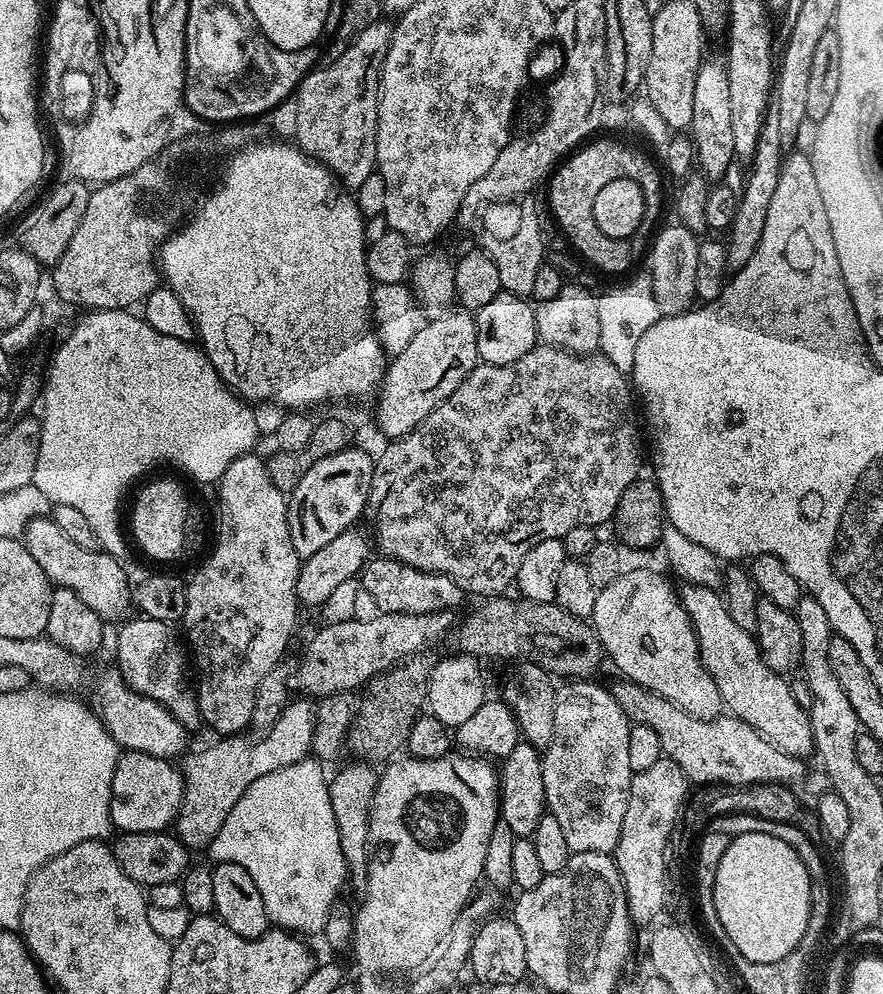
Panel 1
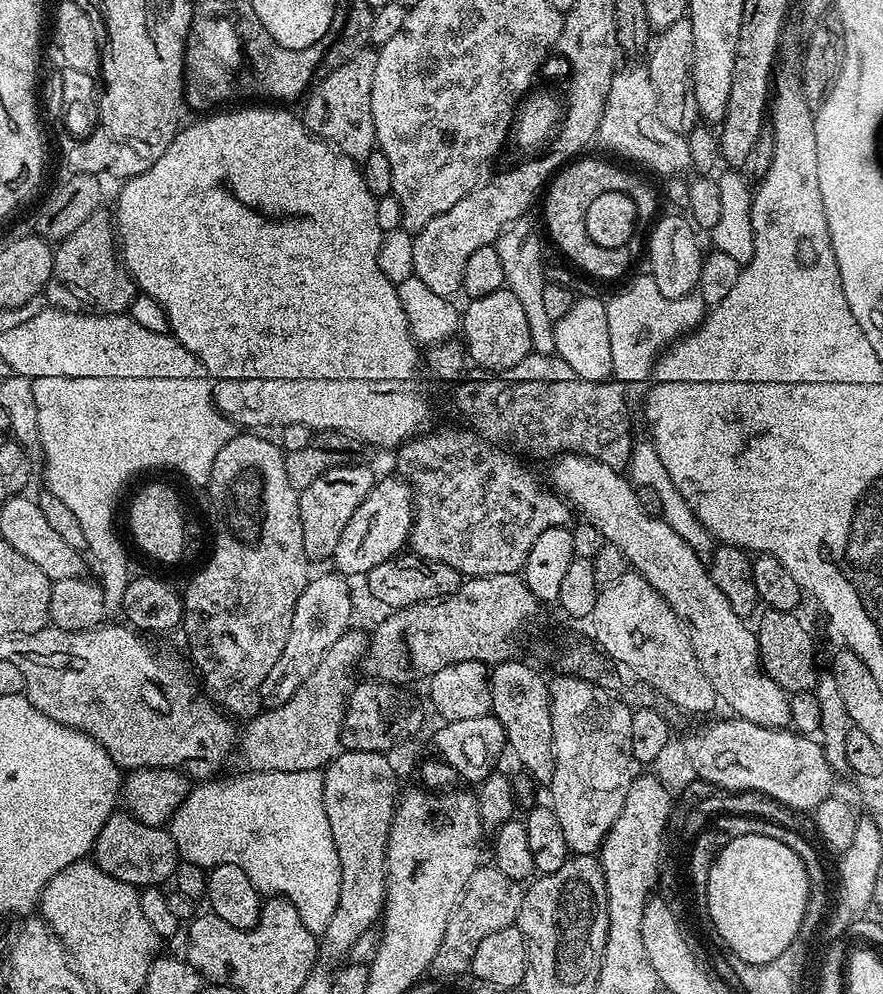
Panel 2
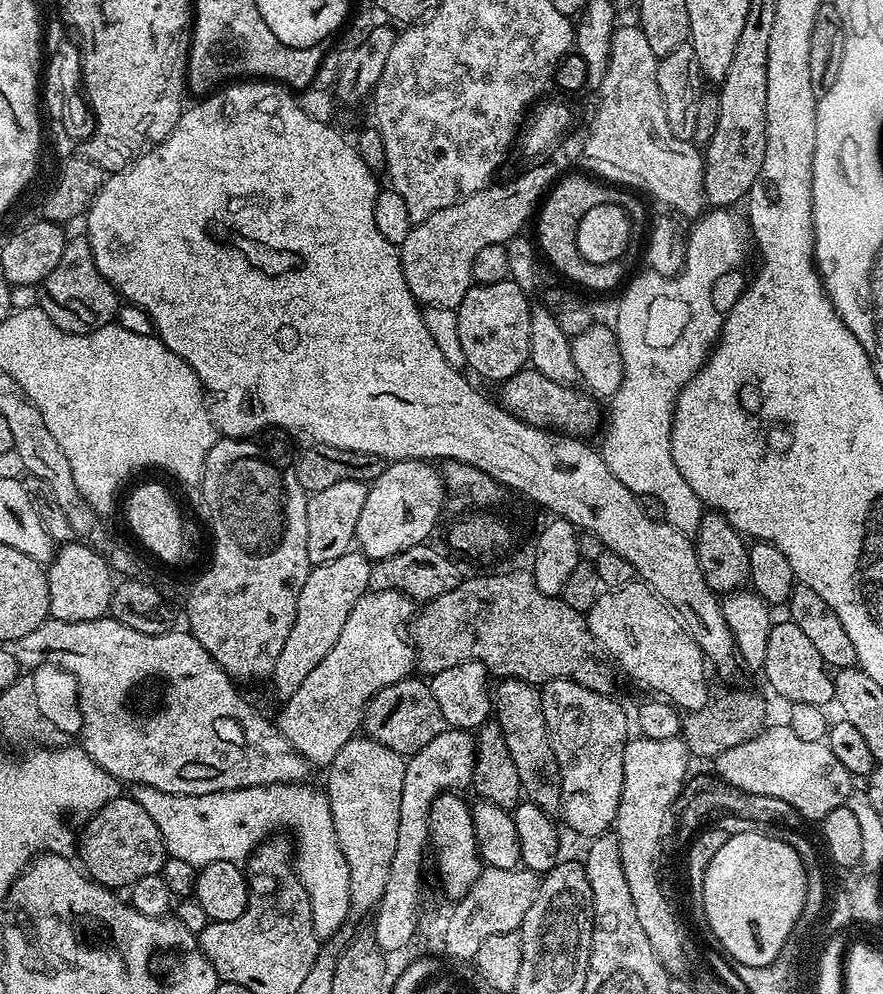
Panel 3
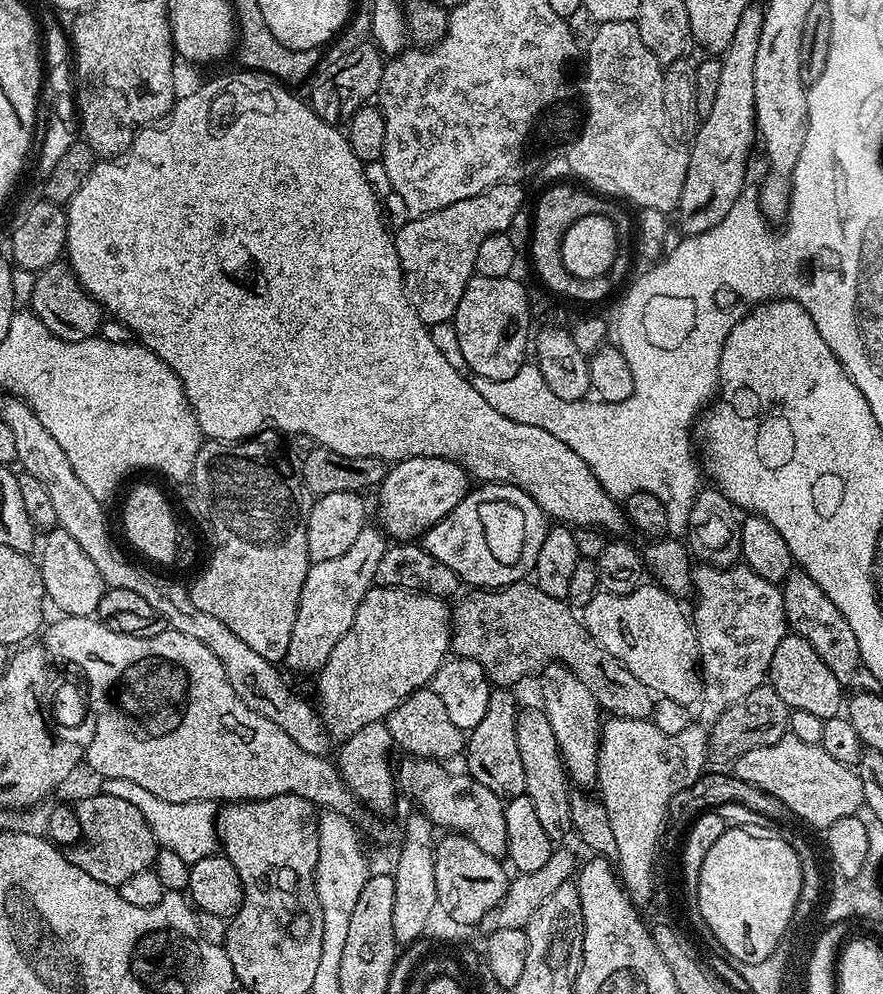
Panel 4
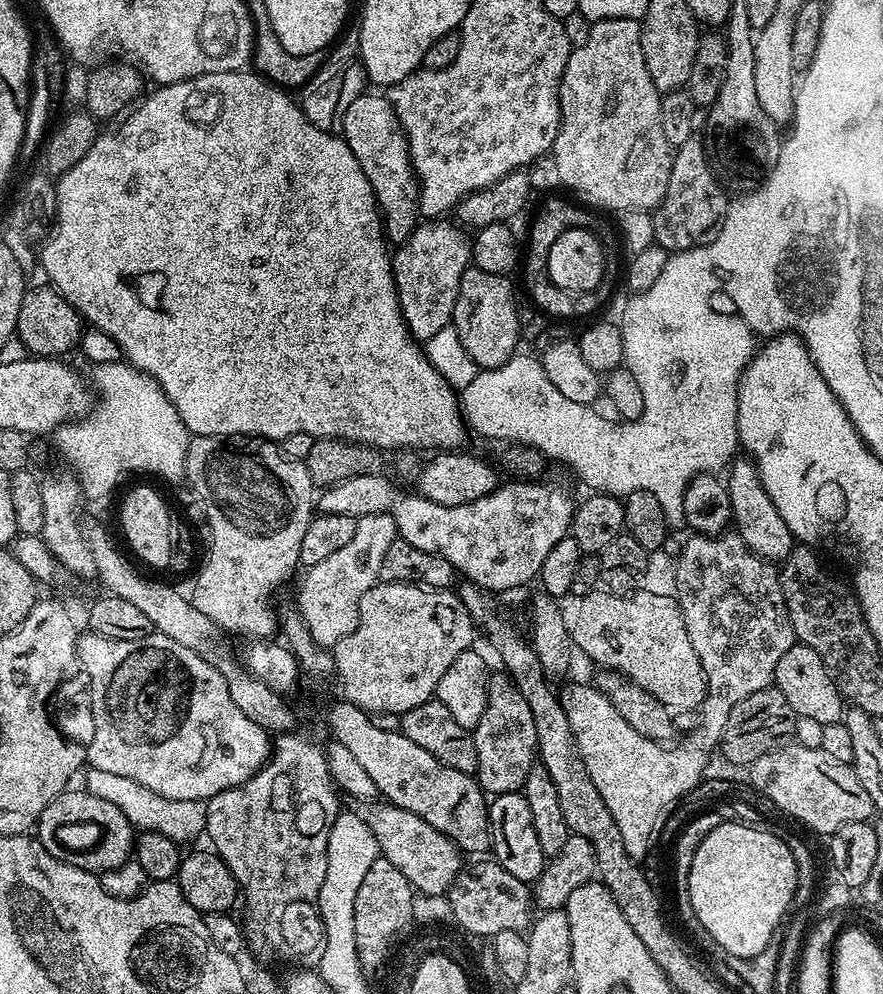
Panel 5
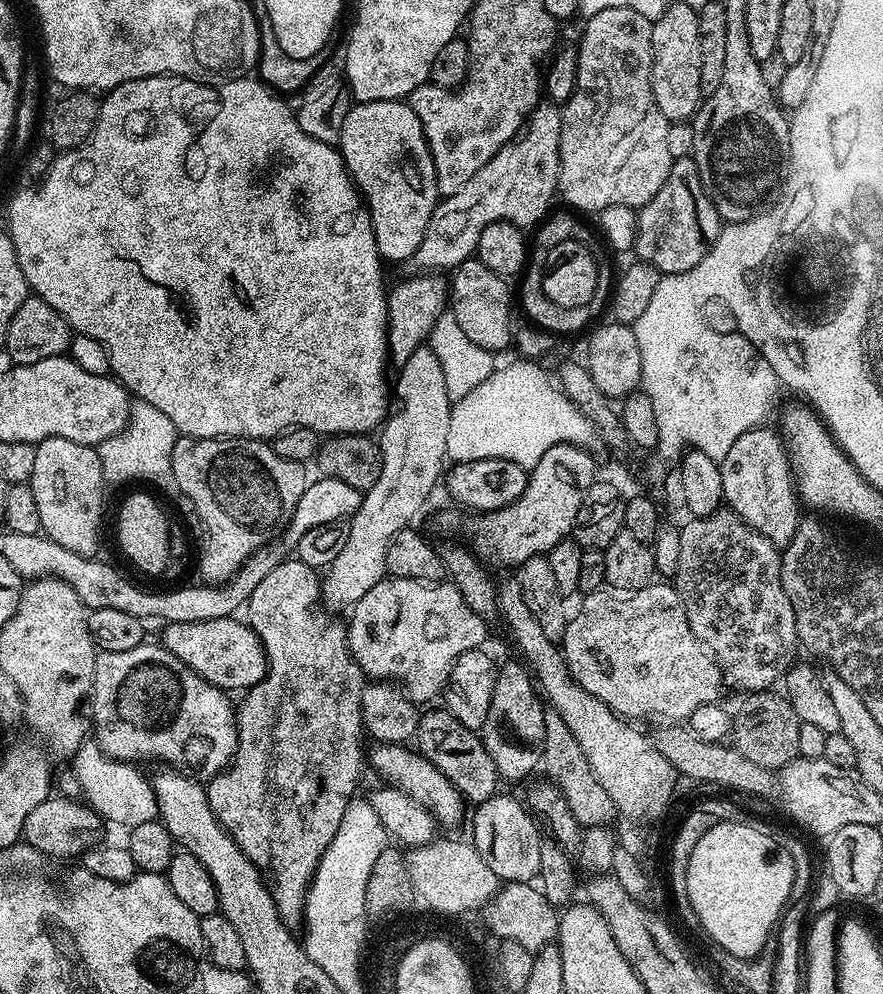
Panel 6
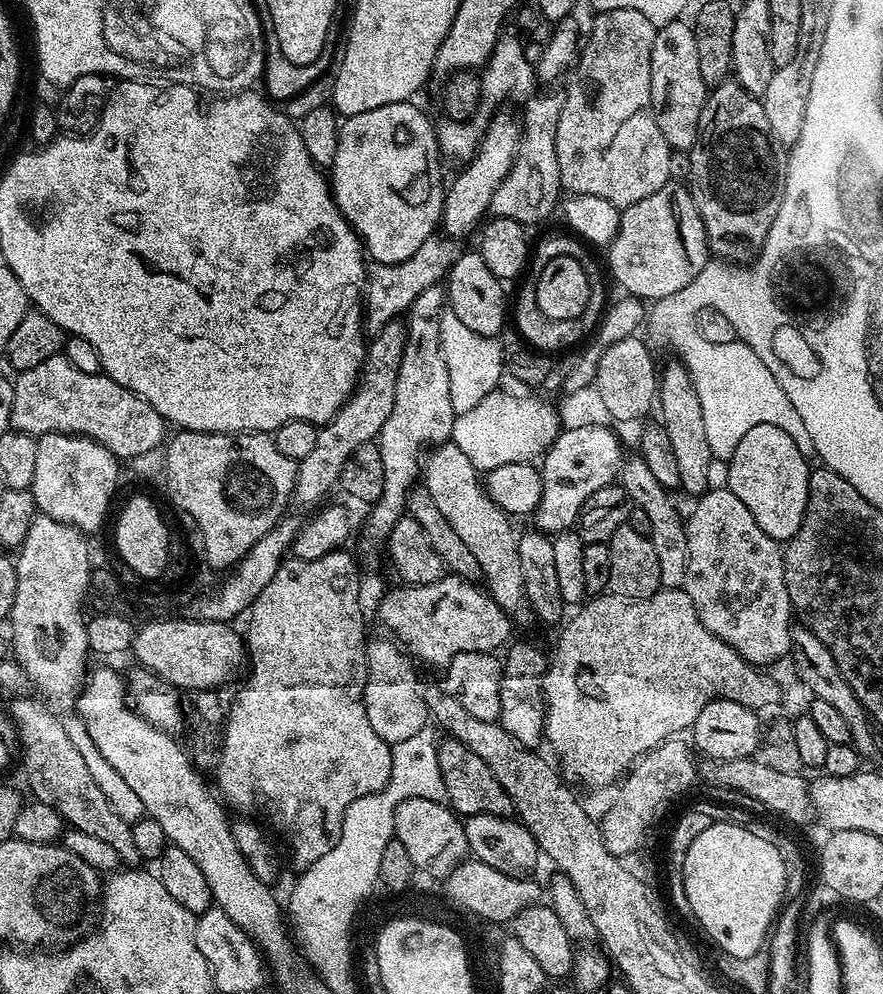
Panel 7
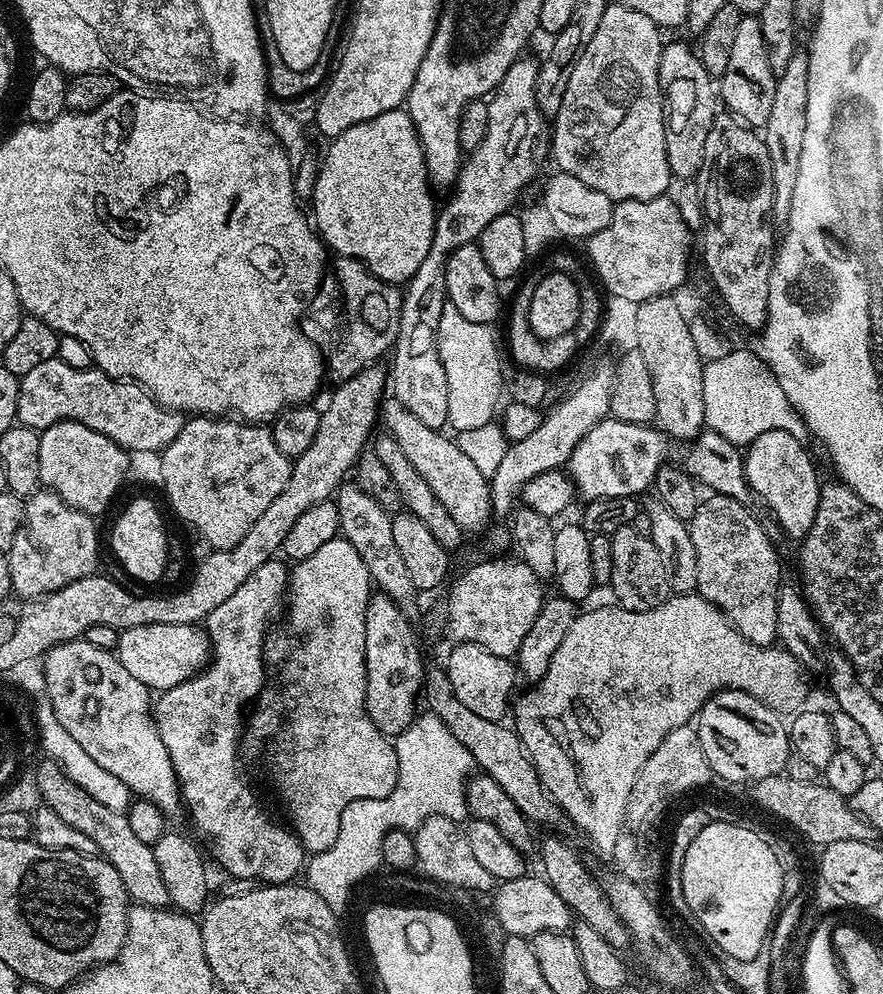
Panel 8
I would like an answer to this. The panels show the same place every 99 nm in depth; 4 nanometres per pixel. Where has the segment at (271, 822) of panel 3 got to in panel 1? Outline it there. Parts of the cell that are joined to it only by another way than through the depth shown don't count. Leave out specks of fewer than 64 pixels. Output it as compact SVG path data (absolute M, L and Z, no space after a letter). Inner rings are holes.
M305 758L294 766L286 766L282 770L274 770L274 774L262 774L262 778L258 778L258 782L250 785L246 790L246 794L242 794L242 798L238 798L238 802L230 810L230 814L226 814L226 822L222 826L222 830L218 830L218 834L206 849L207 855L213 856L213 861L221 864L234 862L238 866L242 866L242 870L246 870L246 874L250 874L250 878L254 878L254 883L258 885L258 890L262 894L262 902L266 902L266 914L269 921L277 929L287 930L293 934L305 934L304 932L323 933L326 926L326 918L337 905L336 895L339 894L344 880L346 884L350 876L344 861L344 855L342 854L342 846L338 842L338 822L334 822L334 806L330 804L330 794L328 793L330 780L327 775L324 777L323 767L325 768L325 765L319 759Z

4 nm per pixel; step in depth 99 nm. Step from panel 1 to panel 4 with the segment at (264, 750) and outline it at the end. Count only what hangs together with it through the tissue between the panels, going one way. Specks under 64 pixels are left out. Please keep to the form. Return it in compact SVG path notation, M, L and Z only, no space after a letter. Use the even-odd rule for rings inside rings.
M373 586L364 595L350 630L346 630L338 646L330 650L330 658L326 658L315 677L316 692L320 695L320 718L333 737L347 738L367 723L383 721L406 698L410 698L410 694L431 685L434 674L450 656L452 608L444 604L447 603L439 596L408 592L404 588Z

